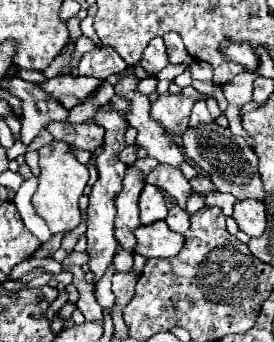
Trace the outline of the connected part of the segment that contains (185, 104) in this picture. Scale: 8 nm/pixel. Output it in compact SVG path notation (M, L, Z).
M163 94L159 96L153 106L151 106L151 116L167 130L173 134L185 132L189 126L189 116L191 108L199 100L213 98L209 94L201 94L199 98L185 98L183 94Z

